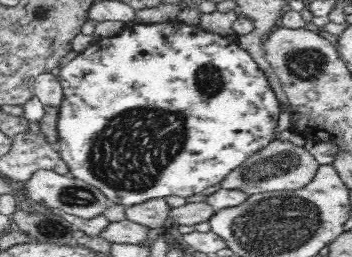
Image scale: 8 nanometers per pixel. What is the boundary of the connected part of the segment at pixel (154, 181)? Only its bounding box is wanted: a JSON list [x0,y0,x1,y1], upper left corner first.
[56,20,280,207]

